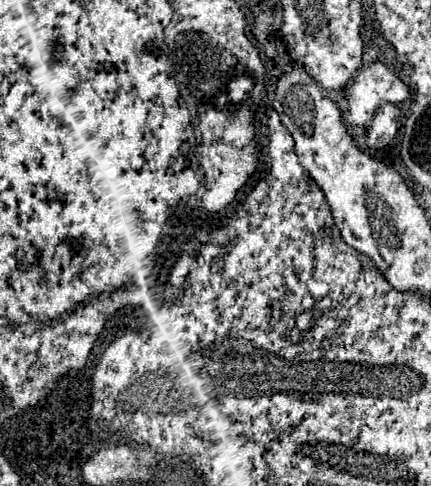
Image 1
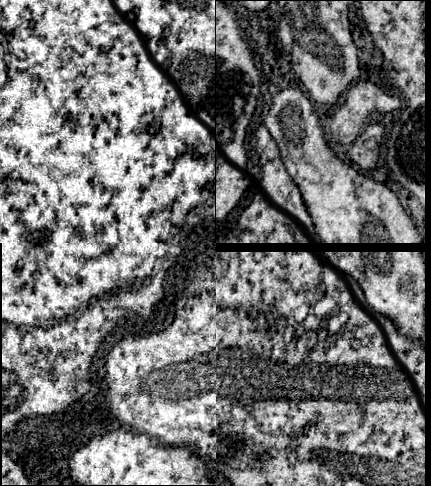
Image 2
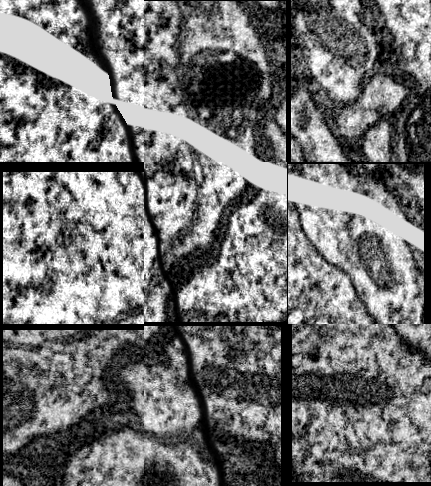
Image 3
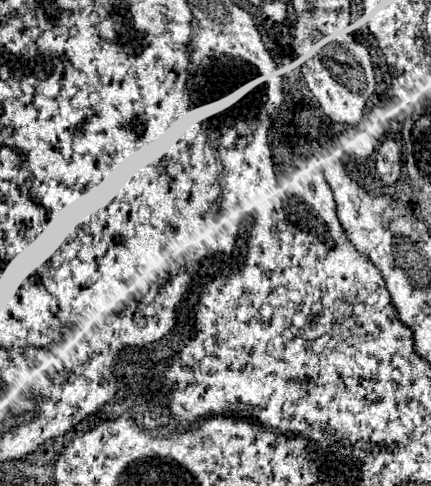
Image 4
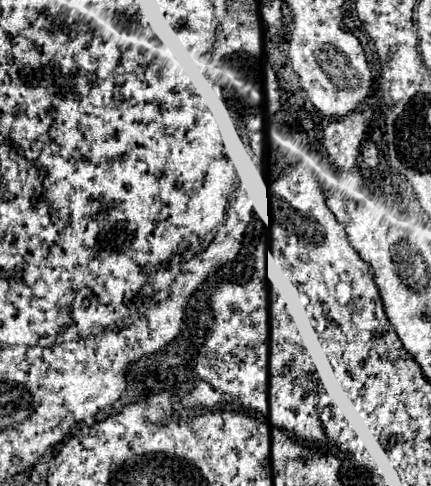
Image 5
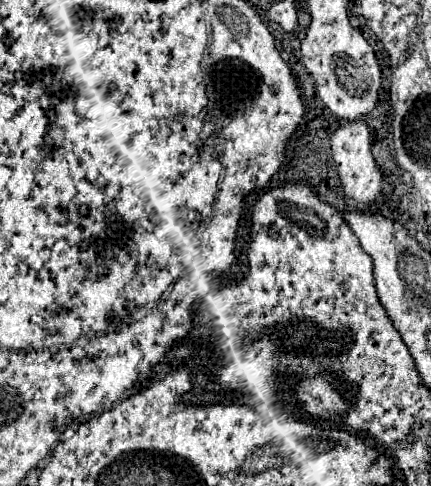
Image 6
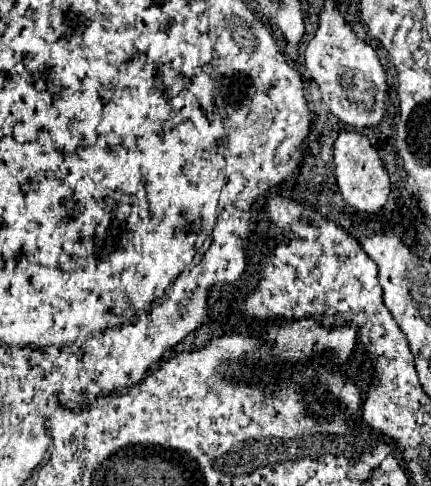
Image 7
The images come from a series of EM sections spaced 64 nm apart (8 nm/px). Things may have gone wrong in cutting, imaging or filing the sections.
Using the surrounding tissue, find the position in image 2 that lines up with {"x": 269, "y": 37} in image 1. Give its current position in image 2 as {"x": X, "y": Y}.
{"x": 258, "y": 44}

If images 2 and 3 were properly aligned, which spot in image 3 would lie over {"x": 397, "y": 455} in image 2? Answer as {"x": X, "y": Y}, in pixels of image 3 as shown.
{"x": 381, "y": 467}

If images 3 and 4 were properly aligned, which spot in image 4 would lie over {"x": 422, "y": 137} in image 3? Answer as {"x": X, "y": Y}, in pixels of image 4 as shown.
{"x": 429, "y": 149}

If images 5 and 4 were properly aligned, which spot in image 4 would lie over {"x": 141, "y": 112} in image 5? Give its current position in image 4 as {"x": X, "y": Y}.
{"x": 124, "y": 104}

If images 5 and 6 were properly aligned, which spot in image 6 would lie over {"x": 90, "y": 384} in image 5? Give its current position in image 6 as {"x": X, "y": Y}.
{"x": 85, "y": 384}

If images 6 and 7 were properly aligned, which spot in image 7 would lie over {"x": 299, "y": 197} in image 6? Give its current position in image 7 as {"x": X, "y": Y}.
{"x": 301, "y": 201}

